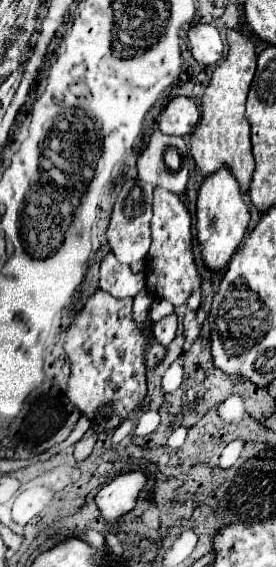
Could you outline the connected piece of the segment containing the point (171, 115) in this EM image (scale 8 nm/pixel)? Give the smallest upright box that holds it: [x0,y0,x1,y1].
[157,96,199,136]

